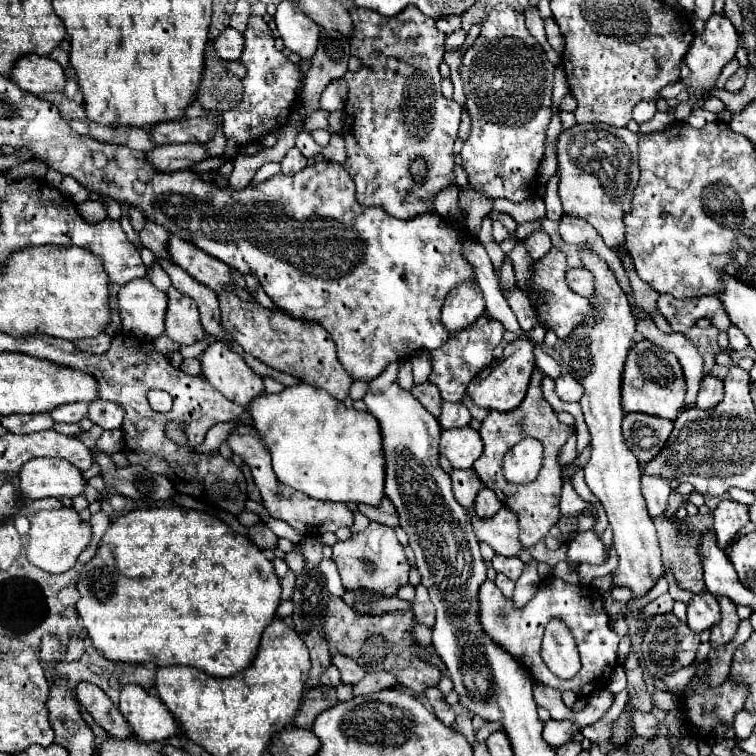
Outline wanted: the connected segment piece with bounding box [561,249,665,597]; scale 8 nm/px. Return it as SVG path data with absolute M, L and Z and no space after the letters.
M579 249L579 253L583 267L595 275L595 315L579 325L563 341L561 365L585 387L581 407L591 433L591 457L583 471L591 493L603 505L609 525L613 527L613 545L619 557L619 567L611 573L611 587L627 587L637 597L643 597L665 575L665 569L661 563L657 531L641 495L641 467L637 463L637 457L625 445L621 431L621 421L625 417L625 411L621 407L621 371L629 353L631 335L635 333L635 317L631 315L627 297L607 263L589 249Z

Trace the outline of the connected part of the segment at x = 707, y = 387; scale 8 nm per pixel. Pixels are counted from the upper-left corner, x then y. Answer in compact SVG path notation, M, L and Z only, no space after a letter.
M703 375L701 379L701 391L697 397L697 407L699 409L709 409L715 407L723 399L723 381L715 375Z

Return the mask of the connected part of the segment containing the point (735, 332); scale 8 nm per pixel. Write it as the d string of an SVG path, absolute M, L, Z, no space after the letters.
M731 325L731 327L729 327L727 335L729 335L729 343L731 343L731 347L733 347L735 351L743 351L743 349L747 349L747 347L749 347L749 341L747 341L745 333L743 333L741 329L737 329L735 325Z

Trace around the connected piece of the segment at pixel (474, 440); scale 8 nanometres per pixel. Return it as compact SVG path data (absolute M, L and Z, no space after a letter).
M471 427L445 429L441 433L439 451L451 461L453 469L471 469L483 453L481 437Z

